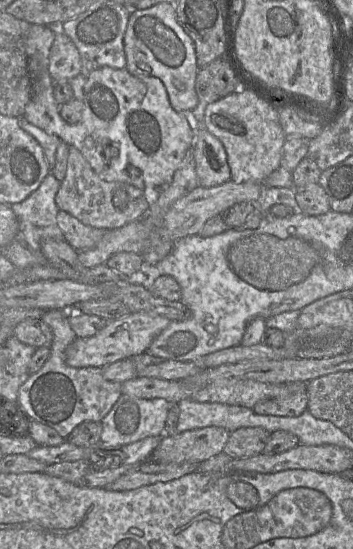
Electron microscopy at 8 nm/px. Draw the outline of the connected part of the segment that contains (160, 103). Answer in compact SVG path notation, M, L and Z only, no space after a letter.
M32 24L30 26L30 29L28 31L28 34L26 36L26 41L25 41L25 48L26 48L26 55L27 55L27 61L28 61L28 72L29 76L31 78L32 82L32 95L30 98L30 101L25 107L25 111L23 113L23 117L31 124L34 126L44 130L48 134L53 134L59 137L59 139L63 142L65 142L69 146L73 146L76 149L78 149L81 154L84 156L84 158L89 162L91 165L92 169L96 172L96 174L103 180L107 182L124 182L131 184L145 192L147 196L152 200L151 201L151 206L153 203L154 197L158 196L158 193L160 192L161 187L165 187L168 185L172 179L175 171L180 167L184 157L186 156L187 152L192 149L194 140L195 140L195 135L194 131L190 128L186 117L177 111L173 109L173 107L170 104L169 97L167 94L167 90L163 84L163 82L153 76L147 76L144 78L138 78L129 71L124 68L124 69L115 69L111 67L101 67L98 68L90 73L90 75L86 78L86 82L84 84L84 99L83 99L83 104L84 104L84 109L82 113L82 118L80 122L77 124L69 124L67 123L64 119L62 119L60 113L59 113L59 106L55 101L54 98L54 81L49 73L49 57L50 57L50 49L52 47L52 44L55 39L56 35L56 30L58 30L59 27L49 27L45 25L38 25L38 24Z

